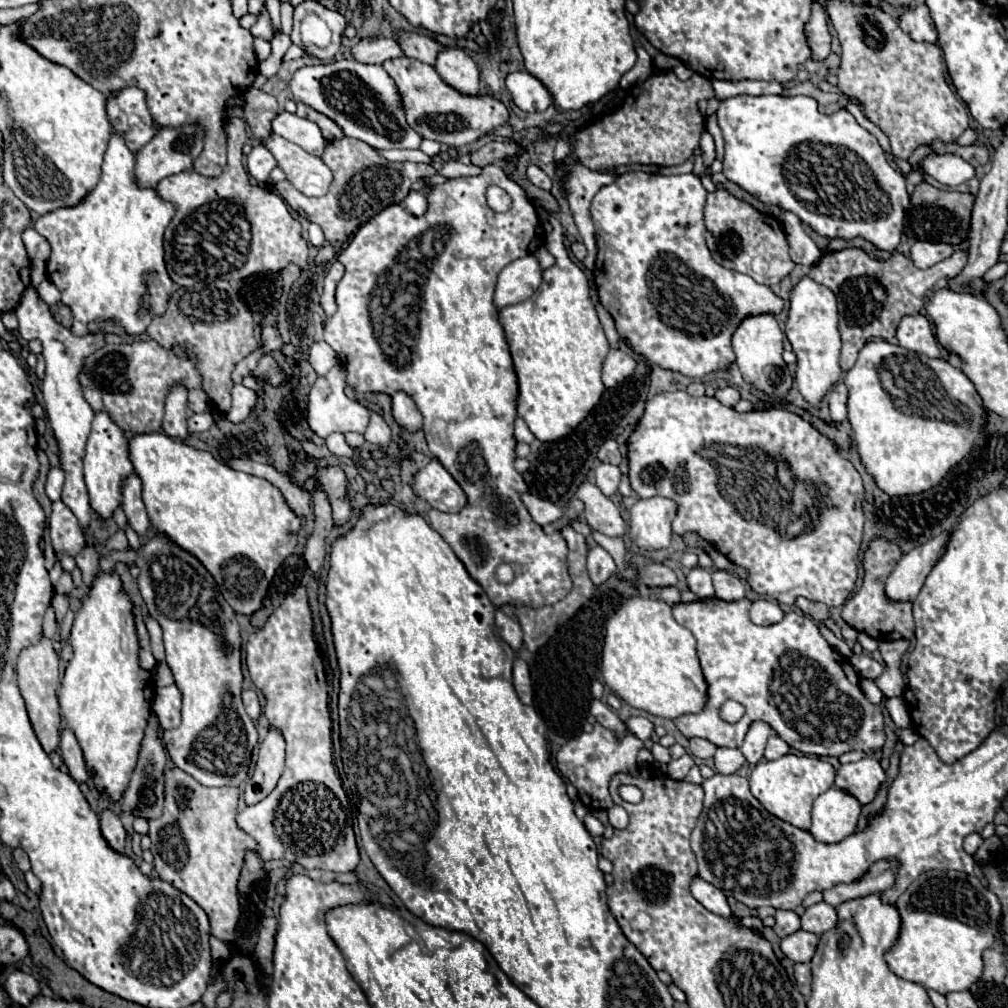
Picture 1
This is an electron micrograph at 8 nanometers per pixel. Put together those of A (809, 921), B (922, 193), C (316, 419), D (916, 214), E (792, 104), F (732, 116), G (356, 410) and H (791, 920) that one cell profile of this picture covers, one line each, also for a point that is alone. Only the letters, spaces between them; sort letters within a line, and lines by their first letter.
A
B D
C G
E F
H

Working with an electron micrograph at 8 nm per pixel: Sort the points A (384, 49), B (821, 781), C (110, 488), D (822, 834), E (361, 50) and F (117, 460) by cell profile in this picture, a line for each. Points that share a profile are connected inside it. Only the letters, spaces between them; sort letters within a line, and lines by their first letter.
A E
B
C F
D

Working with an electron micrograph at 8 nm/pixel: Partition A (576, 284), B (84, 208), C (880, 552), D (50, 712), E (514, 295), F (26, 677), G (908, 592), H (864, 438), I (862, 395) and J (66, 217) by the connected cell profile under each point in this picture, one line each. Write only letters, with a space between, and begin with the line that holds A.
A
B J
C
D F
E
G
H I

